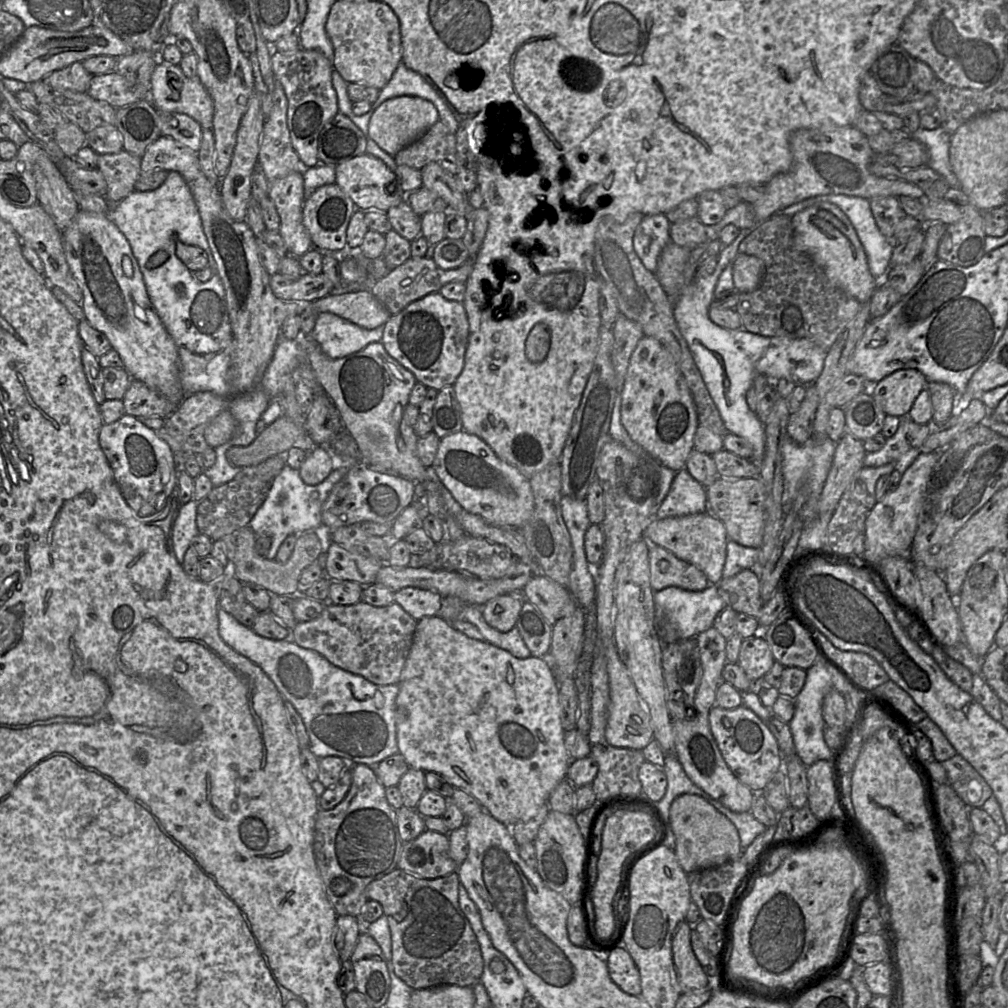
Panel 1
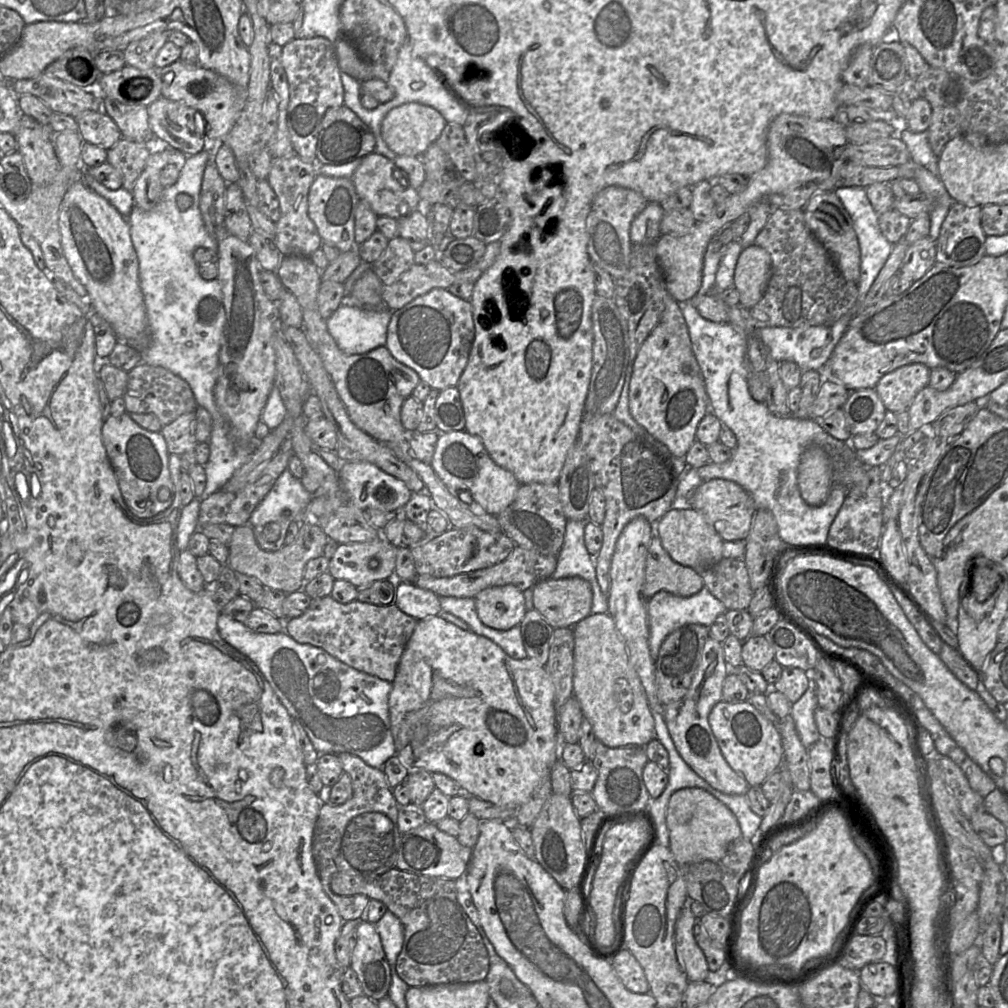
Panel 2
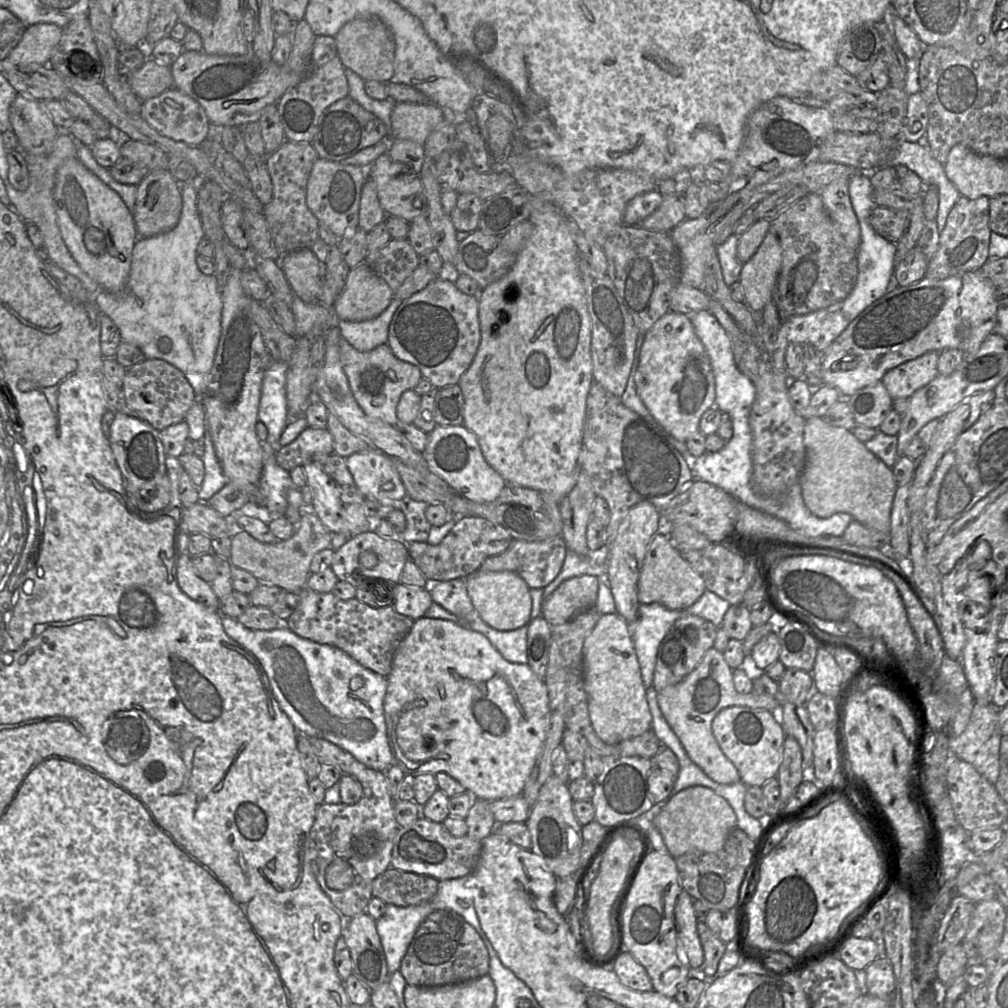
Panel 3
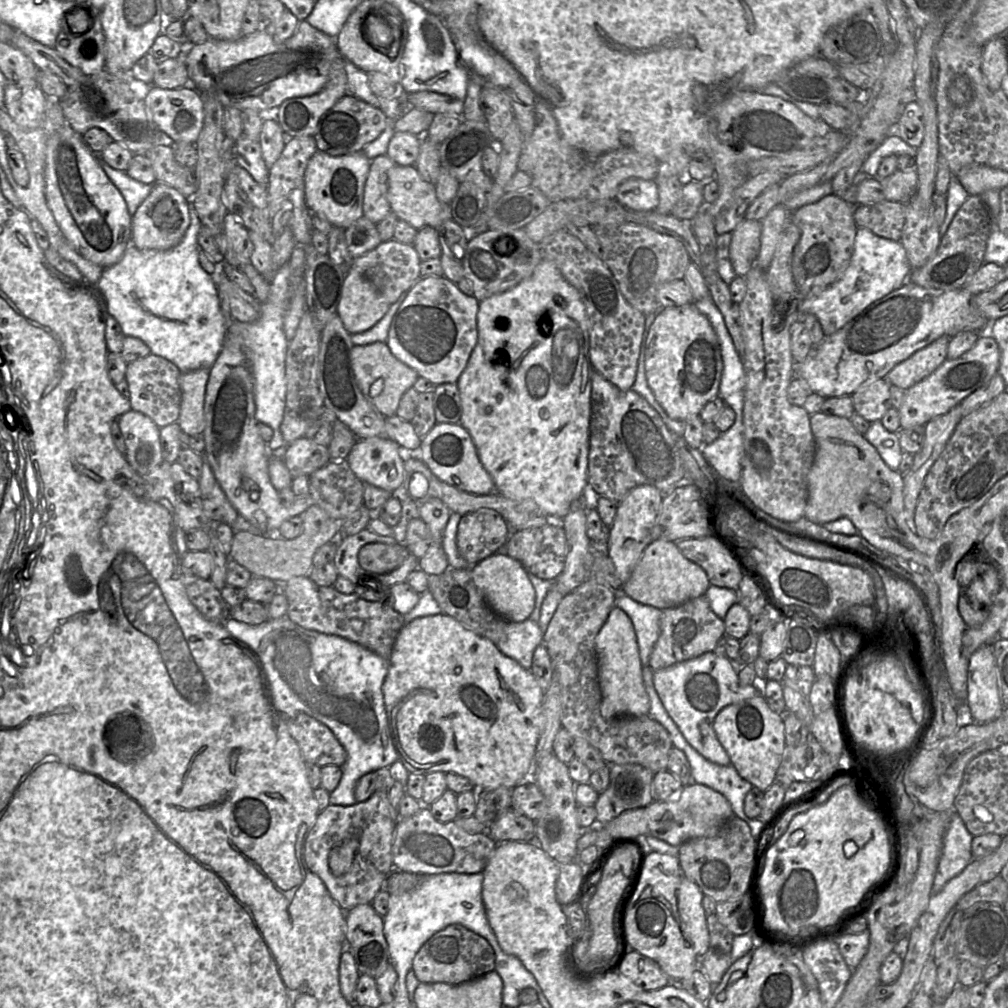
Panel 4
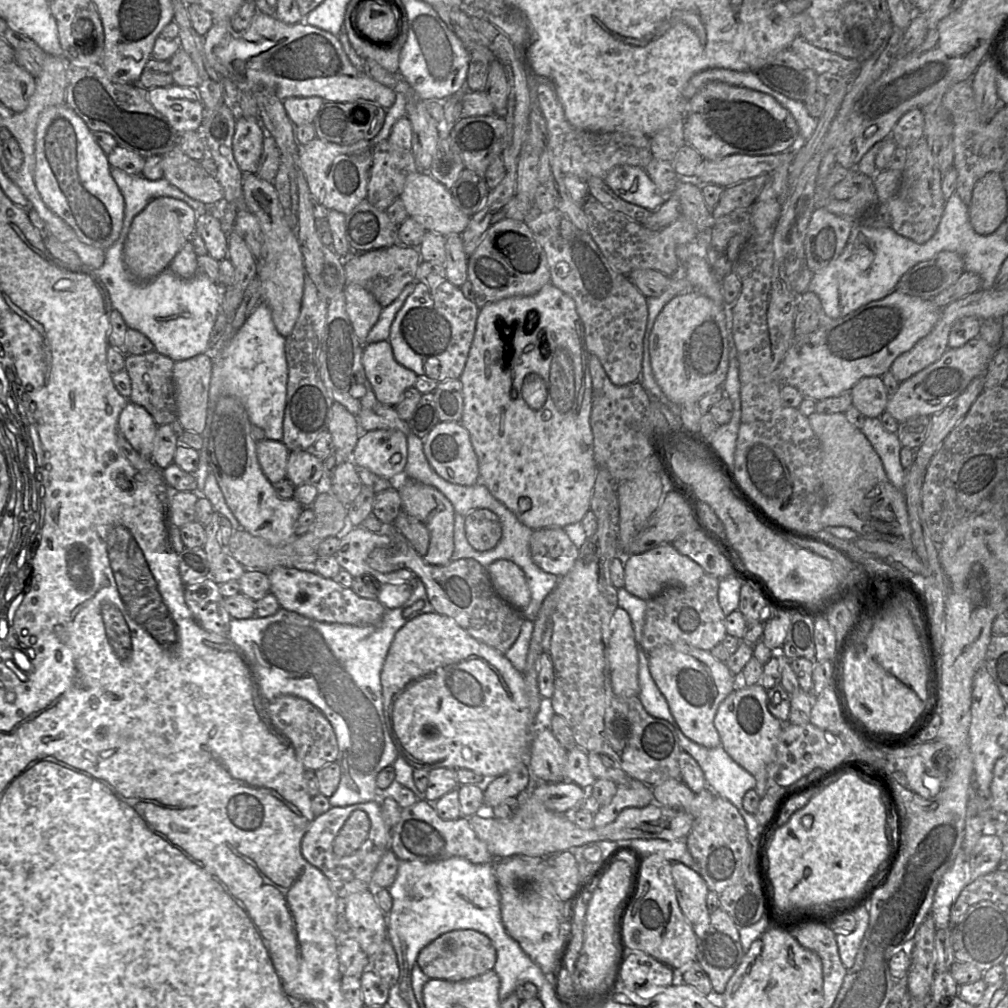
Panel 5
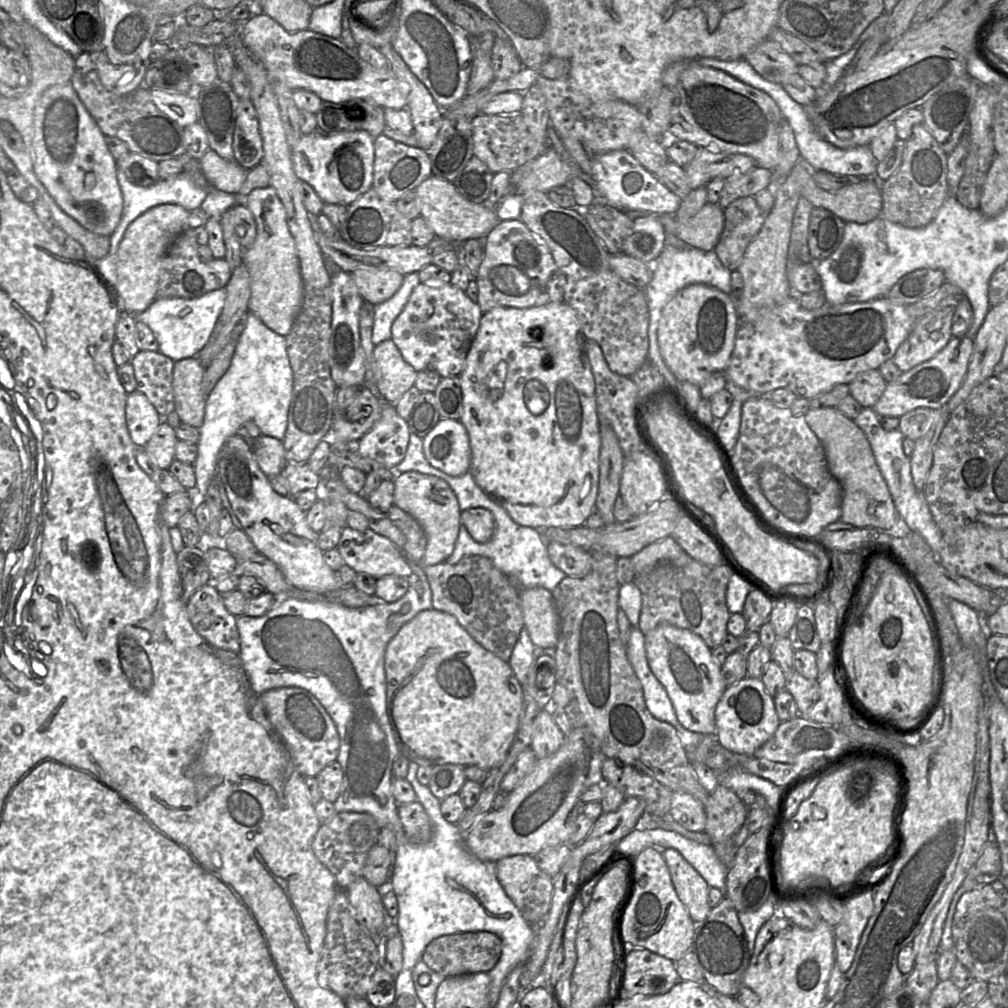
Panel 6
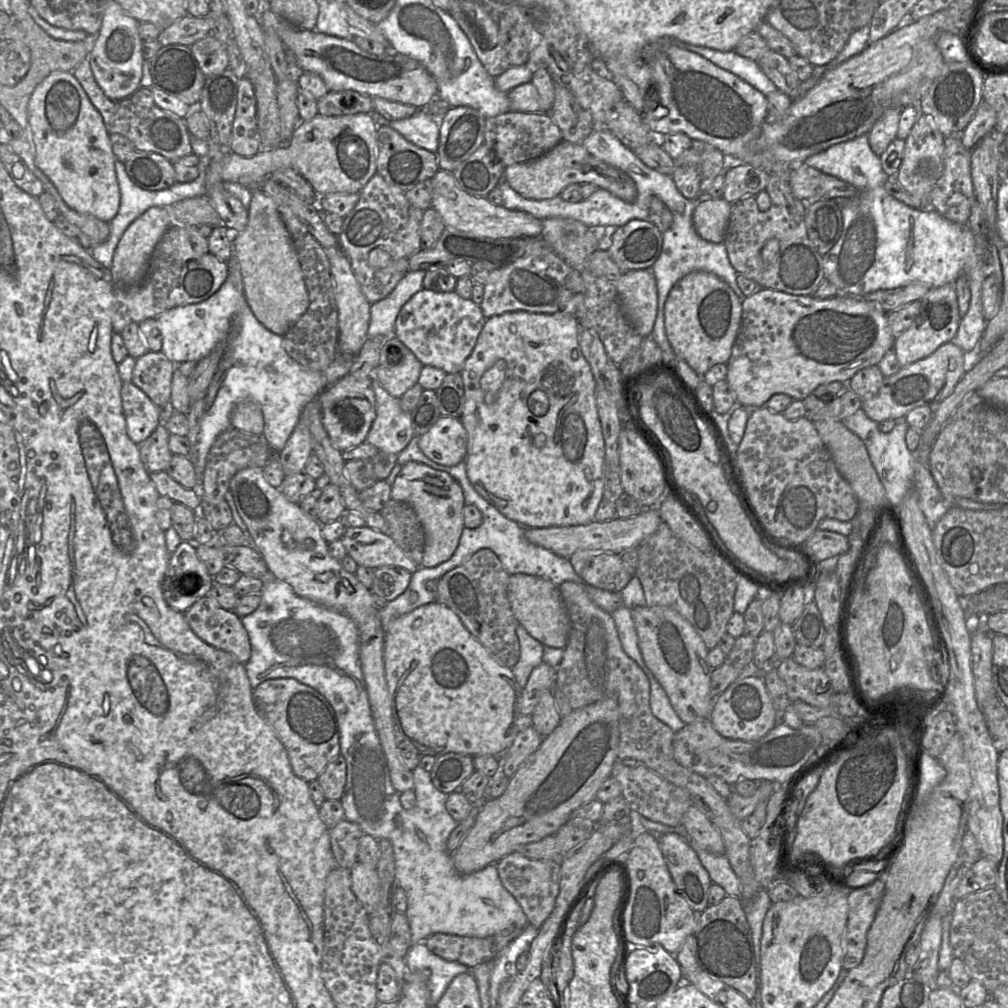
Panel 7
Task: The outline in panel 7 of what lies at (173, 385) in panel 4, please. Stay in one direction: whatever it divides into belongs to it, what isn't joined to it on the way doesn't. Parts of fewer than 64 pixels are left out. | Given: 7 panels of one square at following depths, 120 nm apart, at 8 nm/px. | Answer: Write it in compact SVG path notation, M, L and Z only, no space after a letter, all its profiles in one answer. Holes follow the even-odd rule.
M148 351L136 359L131 382L154 404L162 406L170 401L175 367L162 351Z

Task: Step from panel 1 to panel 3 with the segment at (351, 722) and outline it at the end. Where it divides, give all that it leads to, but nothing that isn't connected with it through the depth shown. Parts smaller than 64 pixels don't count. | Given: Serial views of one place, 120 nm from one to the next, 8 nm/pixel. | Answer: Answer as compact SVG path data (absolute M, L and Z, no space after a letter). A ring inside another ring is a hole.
M222 617L227 635L249 651L259 662L270 683L280 708L299 733L307 738L325 739L351 753L369 768L386 773L395 763L390 749L384 714L387 678L363 667L341 649L304 639L284 624L273 630L254 630L245 627L237 618Z

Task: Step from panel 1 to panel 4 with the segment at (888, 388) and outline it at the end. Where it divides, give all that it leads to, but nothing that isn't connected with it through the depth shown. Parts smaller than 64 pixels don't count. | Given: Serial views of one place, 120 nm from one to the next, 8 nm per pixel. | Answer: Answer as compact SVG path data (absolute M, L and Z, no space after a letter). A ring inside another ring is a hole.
M947 335L941 336L926 347L916 351L906 360L898 363L886 376L886 380L890 385L907 390L914 386L924 378L932 374L946 359L947 348L950 341Z

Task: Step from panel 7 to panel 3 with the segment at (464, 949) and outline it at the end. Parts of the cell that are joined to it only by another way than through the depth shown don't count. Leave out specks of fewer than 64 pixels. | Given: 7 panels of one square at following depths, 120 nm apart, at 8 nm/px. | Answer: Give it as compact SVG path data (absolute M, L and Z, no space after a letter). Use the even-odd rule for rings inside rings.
M451 910L431 913L417 929L399 971L409 985L442 986L475 980L489 972L488 950L474 927Z

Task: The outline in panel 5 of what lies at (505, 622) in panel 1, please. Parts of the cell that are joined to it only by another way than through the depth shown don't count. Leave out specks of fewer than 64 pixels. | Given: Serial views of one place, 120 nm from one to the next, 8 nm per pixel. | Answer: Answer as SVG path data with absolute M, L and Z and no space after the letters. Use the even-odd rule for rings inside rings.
M500 559L486 569L493 588L501 598L521 612L527 608L531 593L525 574L517 564Z

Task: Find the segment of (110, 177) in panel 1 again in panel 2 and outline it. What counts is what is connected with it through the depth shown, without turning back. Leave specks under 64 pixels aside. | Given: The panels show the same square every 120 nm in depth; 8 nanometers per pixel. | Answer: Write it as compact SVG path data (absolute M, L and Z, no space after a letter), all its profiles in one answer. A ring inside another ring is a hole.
M120 139L107 151L106 163L118 169L122 175L122 188L131 191L145 167L152 148L146 143Z

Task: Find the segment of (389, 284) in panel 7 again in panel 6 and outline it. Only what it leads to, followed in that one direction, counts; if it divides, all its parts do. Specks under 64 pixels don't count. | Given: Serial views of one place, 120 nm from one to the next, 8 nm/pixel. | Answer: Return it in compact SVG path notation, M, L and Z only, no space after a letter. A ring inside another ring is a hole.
M371 187L348 206L346 218L338 229L338 235L349 245L358 249L409 246L412 245L411 222L412 220L397 210L395 202L382 199Z

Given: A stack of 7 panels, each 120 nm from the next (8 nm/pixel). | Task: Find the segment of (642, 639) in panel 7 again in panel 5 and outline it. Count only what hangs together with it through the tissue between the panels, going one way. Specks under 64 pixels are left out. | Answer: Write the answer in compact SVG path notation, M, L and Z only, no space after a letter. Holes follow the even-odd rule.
M673 642L657 646L650 651L648 666L684 735L706 748L720 746L714 717L720 703L736 688L736 677L727 665L714 658L710 651L695 648L685 642Z

